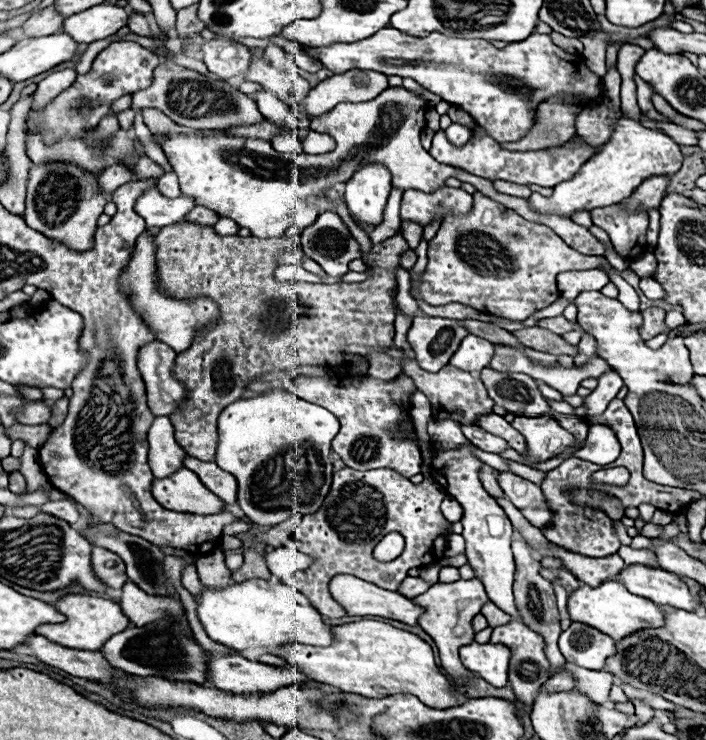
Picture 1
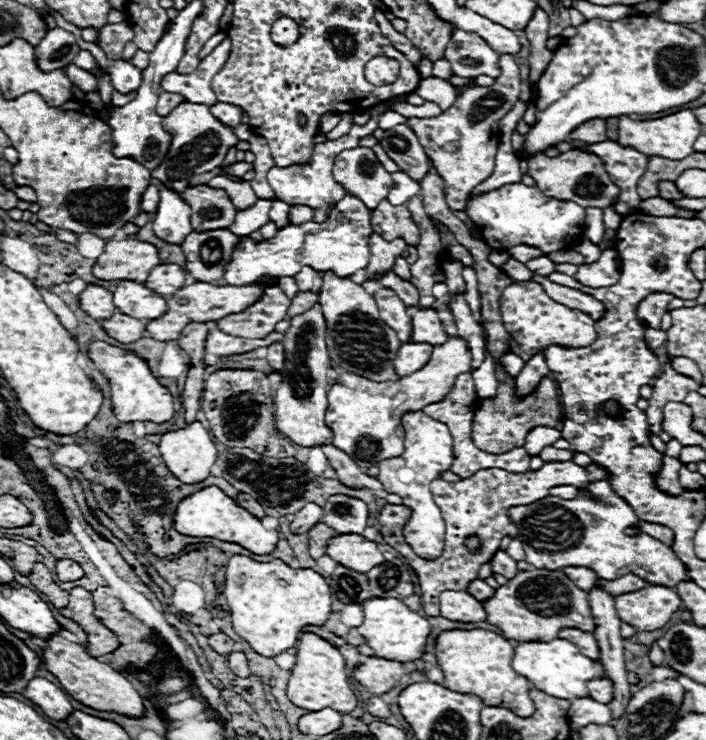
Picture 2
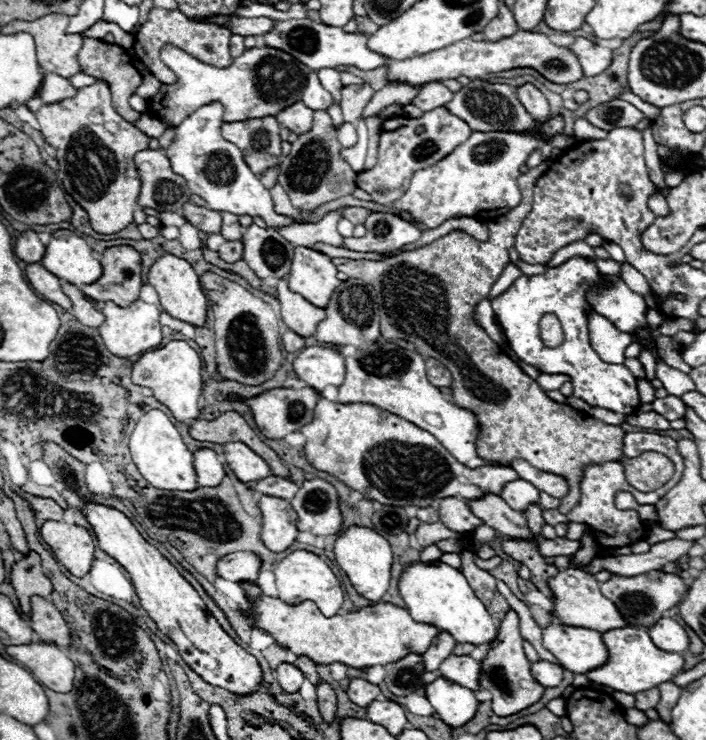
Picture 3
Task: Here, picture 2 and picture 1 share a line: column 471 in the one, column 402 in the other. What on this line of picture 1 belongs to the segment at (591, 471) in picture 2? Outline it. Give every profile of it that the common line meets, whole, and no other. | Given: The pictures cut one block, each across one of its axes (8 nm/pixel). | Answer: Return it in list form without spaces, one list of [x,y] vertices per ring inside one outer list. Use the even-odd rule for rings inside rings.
[[[342,468],[334,474],[332,488],[322,504],[322,508],[314,514],[306,514],[300,526],[294,532],[294,540],[300,544],[300,550],[312,556],[318,556],[316,562],[302,572],[296,572],[296,590],[302,592],[310,604],[322,612],[322,616],[328,618],[342,618],[346,616],[346,610],[332,598],[328,584],[334,576],[338,574],[352,574],[360,576],[362,580],[370,580],[374,584],[380,584],[382,588],[392,588],[396,590],[400,582],[408,576],[410,568],[420,568],[438,562],[444,556],[446,550],[446,540],[448,540],[448,520],[444,518],[440,510],[442,501],[447,497],[446,491],[440,488],[440,485],[433,478],[424,478],[422,484],[412,484],[408,478],[396,474],[390,468],[378,468],[378,470],[354,470],[354,468]],[[390,532],[400,532],[406,540],[404,552],[394,558],[392,562],[378,562],[374,560],[372,552],[374,546]]]

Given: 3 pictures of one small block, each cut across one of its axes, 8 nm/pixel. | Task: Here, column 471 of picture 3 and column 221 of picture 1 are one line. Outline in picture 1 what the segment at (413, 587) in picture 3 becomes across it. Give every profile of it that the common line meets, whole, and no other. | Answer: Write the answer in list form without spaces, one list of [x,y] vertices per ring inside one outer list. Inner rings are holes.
[[[260,578],[244,580],[234,586],[224,588],[202,588],[196,602],[196,616],[204,628],[204,632],[224,646],[234,650],[244,650],[250,646],[280,646],[290,642],[302,642],[310,646],[324,646],[332,642],[332,634],[328,632],[330,624],[312,608],[304,594],[286,586],[274,584]]]

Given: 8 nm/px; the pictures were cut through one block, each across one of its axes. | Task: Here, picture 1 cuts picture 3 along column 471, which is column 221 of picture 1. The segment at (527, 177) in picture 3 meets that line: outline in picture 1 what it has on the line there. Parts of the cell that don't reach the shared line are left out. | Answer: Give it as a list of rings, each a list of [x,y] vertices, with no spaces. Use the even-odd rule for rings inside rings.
[[[176,222],[176,224],[170,224],[168,228],[160,228],[160,232],[154,236],[154,244],[156,244],[156,268],[158,268],[158,274],[156,274],[156,286],[160,288],[160,292],[164,292],[166,296],[174,296],[176,300],[194,300],[198,296],[206,296],[210,300],[214,300],[220,308],[220,320],[216,320],[216,324],[212,324],[212,328],[204,328],[200,332],[196,332],[196,340],[192,344],[192,348],[188,348],[186,352],[178,354],[176,358],[176,378],[182,380],[184,386],[188,386],[188,398],[186,402],[182,404],[182,412],[170,416],[174,428],[176,428],[176,442],[194,458],[198,460],[204,460],[204,462],[212,462],[214,460],[214,454],[216,454],[216,416],[220,410],[224,410],[228,404],[232,404],[232,400],[240,400],[242,396],[242,386],[246,386],[248,382],[252,382],[258,374],[264,374],[264,372],[272,372],[272,370],[286,370],[286,368],[292,368],[296,364],[304,364],[304,366],[340,366],[340,364],[352,364],[352,362],[360,362],[360,360],[366,360],[366,354],[368,350],[378,350],[378,352],[386,352],[390,346],[392,346],[392,338],[394,338],[394,318],[396,318],[396,310],[394,310],[394,304],[392,304],[392,290],[396,288],[396,274],[394,274],[394,268],[400,264],[400,256],[404,250],[408,250],[408,242],[404,240],[402,232],[396,232],[392,238],[384,240],[382,244],[376,244],[372,248],[372,254],[370,254],[370,260],[372,264],[366,264],[368,270],[372,272],[372,278],[364,280],[364,282],[342,282],[342,284],[310,284],[310,282],[300,282],[300,280],[294,280],[294,282],[280,282],[274,278],[274,270],[280,266],[280,262],[276,260],[284,250],[292,250],[292,248],[300,248],[298,242],[292,242],[288,238],[240,238],[240,236],[218,236],[214,232],[212,226],[202,226],[202,224],[196,224],[196,222]],[[346,310],[352,310],[358,314],[358,318],[346,318]],[[210,386],[220,386],[220,408],[216,406],[214,400],[218,400],[218,392],[212,390]]]

